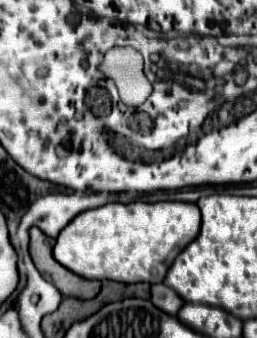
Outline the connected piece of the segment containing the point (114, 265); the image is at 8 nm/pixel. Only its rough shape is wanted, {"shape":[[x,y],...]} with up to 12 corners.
{"shape":[[195,203],[79,213],[53,257],[85,279],[161,283]]}

